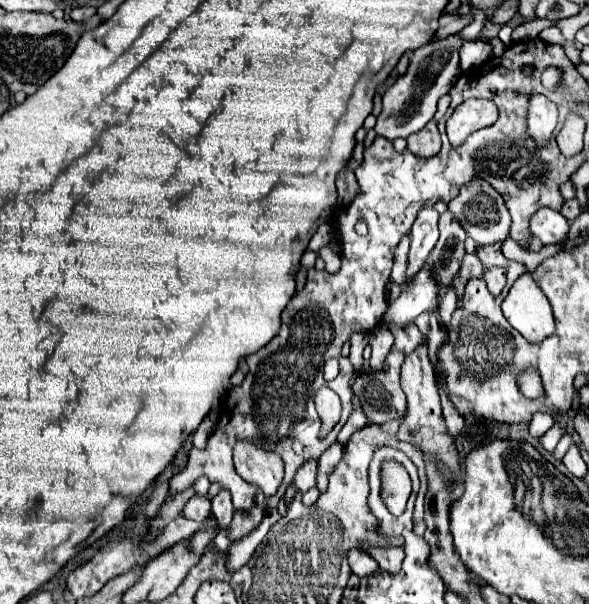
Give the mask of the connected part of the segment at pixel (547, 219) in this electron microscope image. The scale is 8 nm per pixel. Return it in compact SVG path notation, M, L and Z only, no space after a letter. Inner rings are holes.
M540 208L532 218L530 218L530 232L538 236L544 244L554 244L562 242L568 232L568 220L552 210L552 208Z

